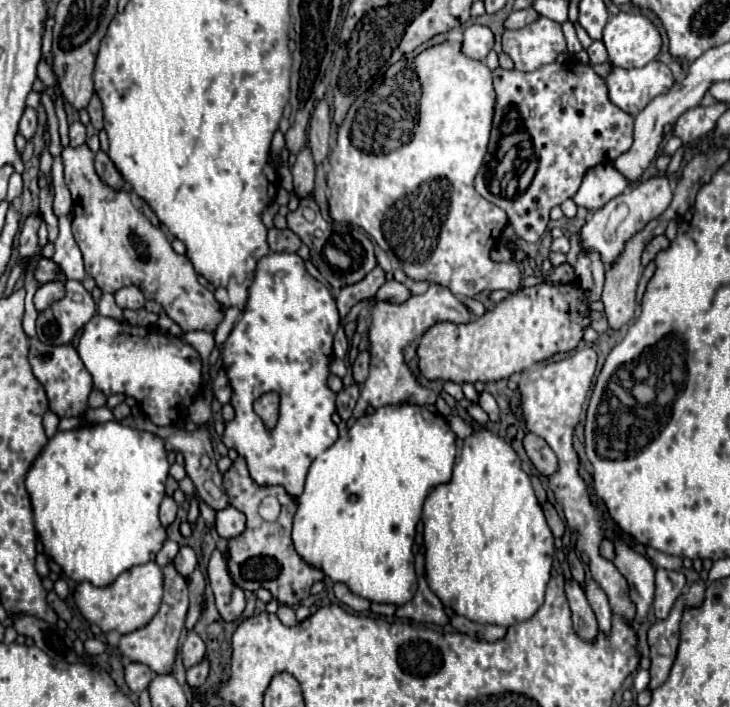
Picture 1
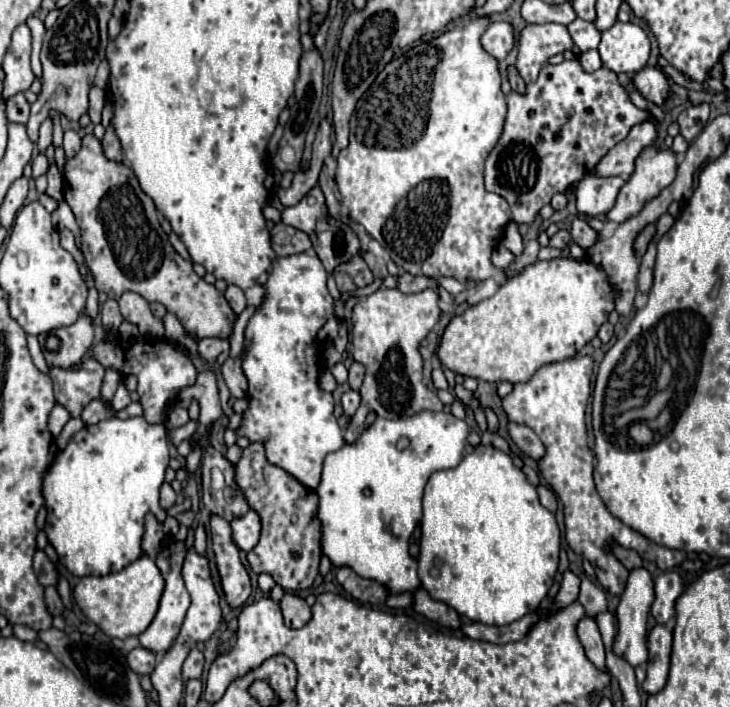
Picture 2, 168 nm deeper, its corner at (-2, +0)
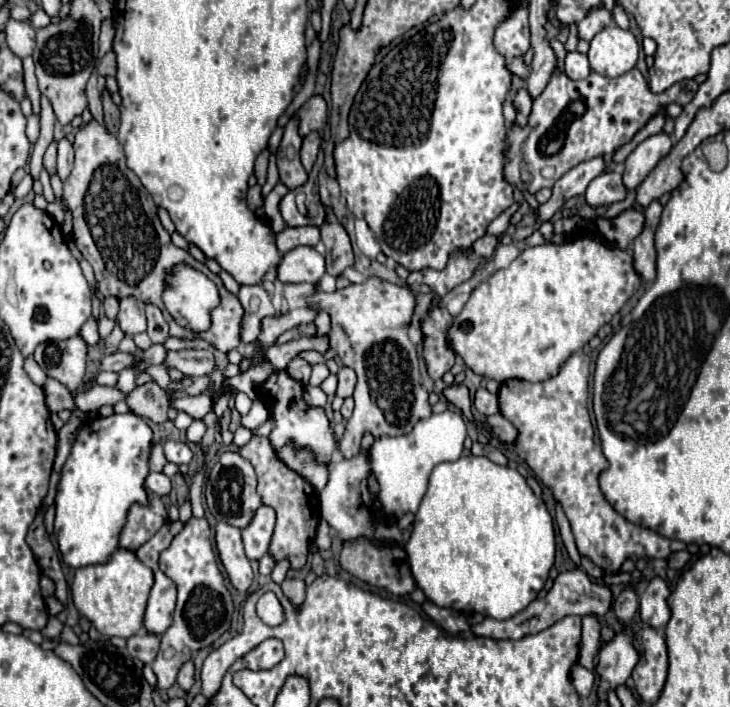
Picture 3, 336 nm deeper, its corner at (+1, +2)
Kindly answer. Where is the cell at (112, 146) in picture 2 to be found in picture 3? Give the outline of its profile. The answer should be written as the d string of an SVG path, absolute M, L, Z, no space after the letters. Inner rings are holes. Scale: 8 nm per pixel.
M103 90L103 110L105 110L105 126L111 134L117 132L119 128L119 106L113 104L111 94L107 90Z

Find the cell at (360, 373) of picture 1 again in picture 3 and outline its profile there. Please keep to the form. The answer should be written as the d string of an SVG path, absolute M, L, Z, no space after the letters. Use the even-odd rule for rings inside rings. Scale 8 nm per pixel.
M343 366L343 368L339 368L337 378L339 378L337 396L341 396L341 398L349 398L349 396L353 394L353 388L355 388L355 382L357 382L355 372L353 372L351 368L345 368L345 366Z

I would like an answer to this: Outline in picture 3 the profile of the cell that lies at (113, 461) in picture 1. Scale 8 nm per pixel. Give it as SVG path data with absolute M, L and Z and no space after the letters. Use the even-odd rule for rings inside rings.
M113 414L107 418L93 418L79 428L79 436L71 448L71 456L67 458L61 470L61 482L57 486L57 516L55 516L55 534L59 542L59 550L63 554L63 562L71 568L81 568L89 564L101 564L111 558L111 554L119 548L119 532L125 524L127 510L131 504L141 502L147 504L145 476L149 474L149 452L153 444L153 434L147 422L133 414Z

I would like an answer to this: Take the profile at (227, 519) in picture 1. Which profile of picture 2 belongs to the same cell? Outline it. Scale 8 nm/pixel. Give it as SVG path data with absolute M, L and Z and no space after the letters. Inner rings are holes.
M248 510L244 516L234 518L230 522L230 528L232 528L232 538L234 538L236 546L242 548L244 552L248 552L258 542L258 536L260 536L260 516L254 510Z

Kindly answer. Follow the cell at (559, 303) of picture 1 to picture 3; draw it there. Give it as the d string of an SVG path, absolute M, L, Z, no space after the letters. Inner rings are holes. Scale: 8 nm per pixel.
M581 236L563 244L545 242L541 246L525 248L509 268L497 270L473 290L469 302L453 320L449 340L453 350L475 374L483 374L497 382L511 378L527 382L549 380L573 352L581 350L603 324L611 322L613 314L635 294L635 284L639 288L641 276L633 268L633 254L607 246L601 238L593 240Z

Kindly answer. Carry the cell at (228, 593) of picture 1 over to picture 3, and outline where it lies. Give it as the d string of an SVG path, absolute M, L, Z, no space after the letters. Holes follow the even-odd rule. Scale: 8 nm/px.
M219 522L215 526L215 540L217 540L219 558L227 570L233 586L239 592L247 592L253 582L253 570L251 570L251 562L243 550L241 530L235 526L229 526L225 522Z

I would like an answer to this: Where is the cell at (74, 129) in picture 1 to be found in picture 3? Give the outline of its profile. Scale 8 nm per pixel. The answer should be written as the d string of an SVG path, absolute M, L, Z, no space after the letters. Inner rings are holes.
M67 138L57 142L57 174L61 180L65 180L69 176L73 168L73 146Z

